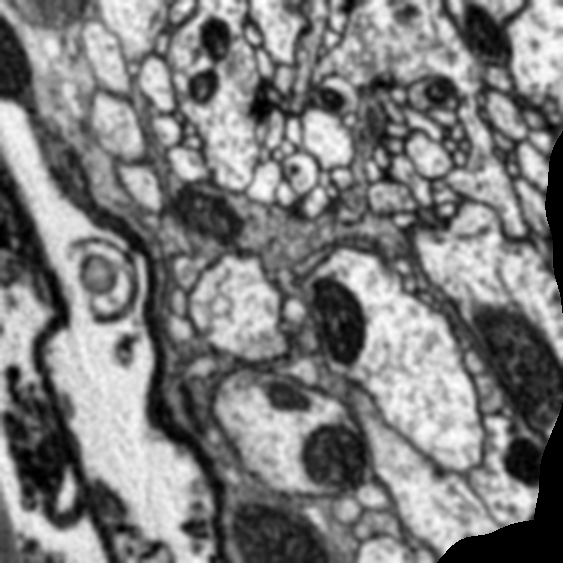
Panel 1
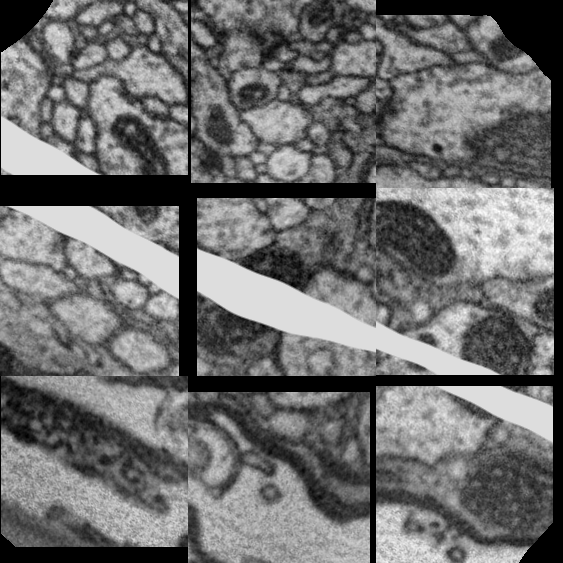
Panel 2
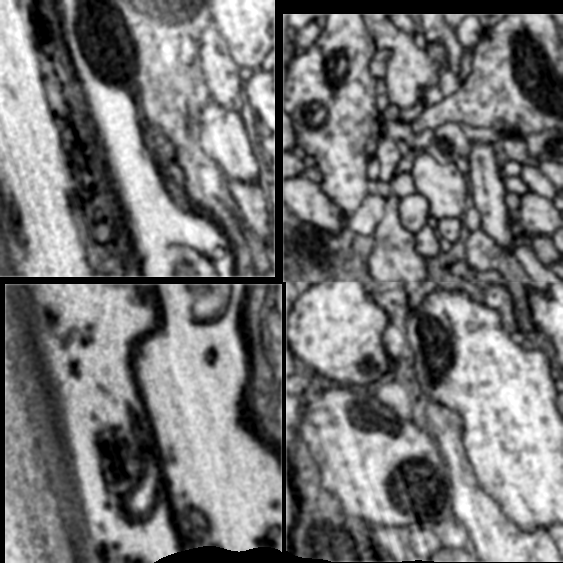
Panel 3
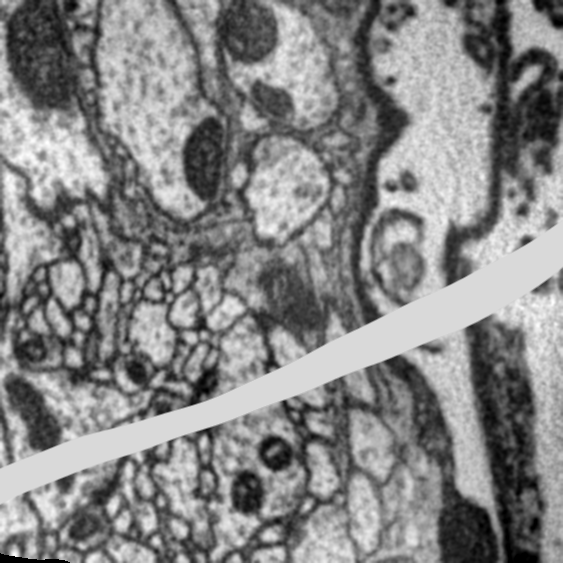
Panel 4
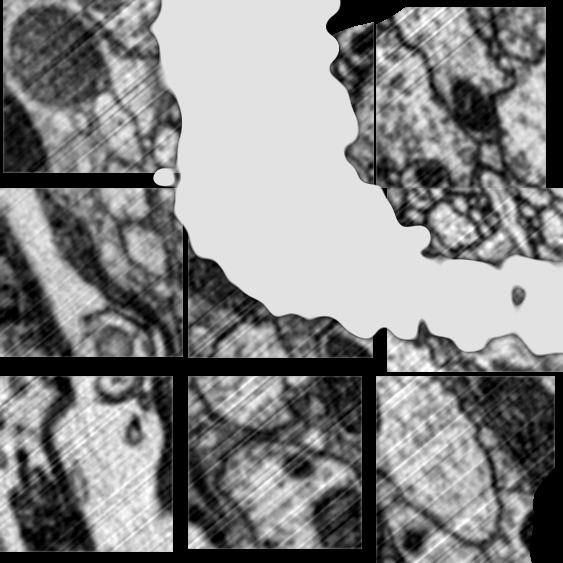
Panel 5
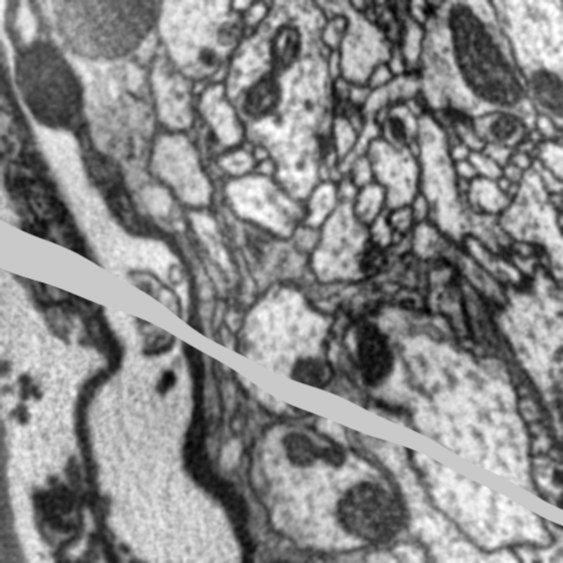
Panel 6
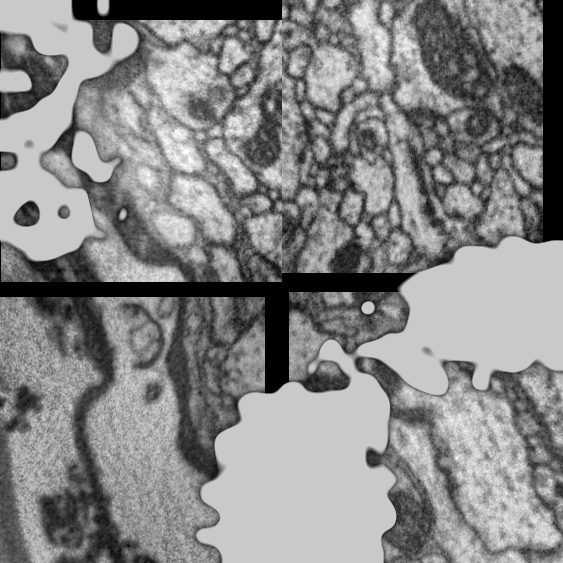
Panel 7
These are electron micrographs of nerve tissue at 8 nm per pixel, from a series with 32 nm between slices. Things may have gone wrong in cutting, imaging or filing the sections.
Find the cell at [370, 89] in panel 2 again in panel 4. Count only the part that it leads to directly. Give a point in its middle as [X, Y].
[126, 257]

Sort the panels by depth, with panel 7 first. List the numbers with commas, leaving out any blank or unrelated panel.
7, 6, 3, 4, 1, 5, 2

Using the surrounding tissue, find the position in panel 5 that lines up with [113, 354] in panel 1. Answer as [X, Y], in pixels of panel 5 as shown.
[122, 433]

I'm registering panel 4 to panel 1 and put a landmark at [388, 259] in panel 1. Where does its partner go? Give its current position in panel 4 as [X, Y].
[143, 200]

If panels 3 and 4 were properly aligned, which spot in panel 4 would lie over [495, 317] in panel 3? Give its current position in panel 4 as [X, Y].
[140, 174]

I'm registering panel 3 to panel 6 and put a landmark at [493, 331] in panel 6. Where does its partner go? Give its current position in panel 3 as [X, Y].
[540, 328]

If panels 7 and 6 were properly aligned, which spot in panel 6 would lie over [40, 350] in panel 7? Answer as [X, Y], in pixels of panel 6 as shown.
[42, 341]

